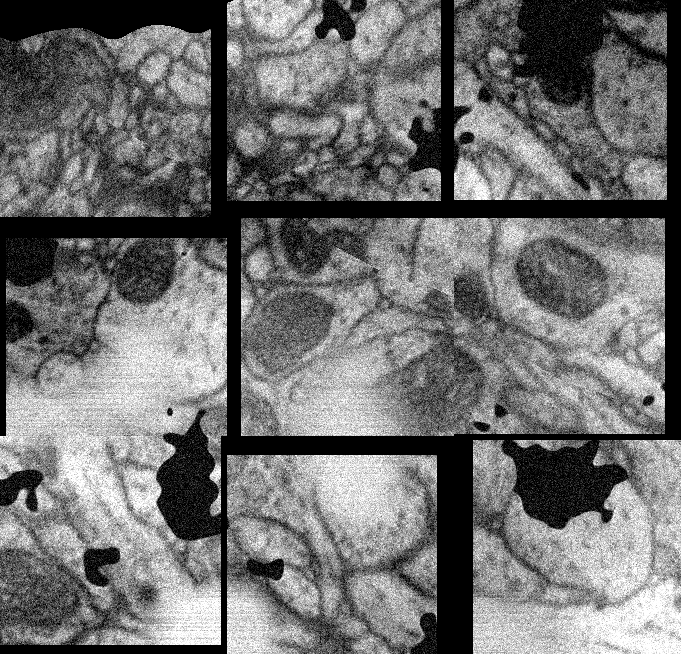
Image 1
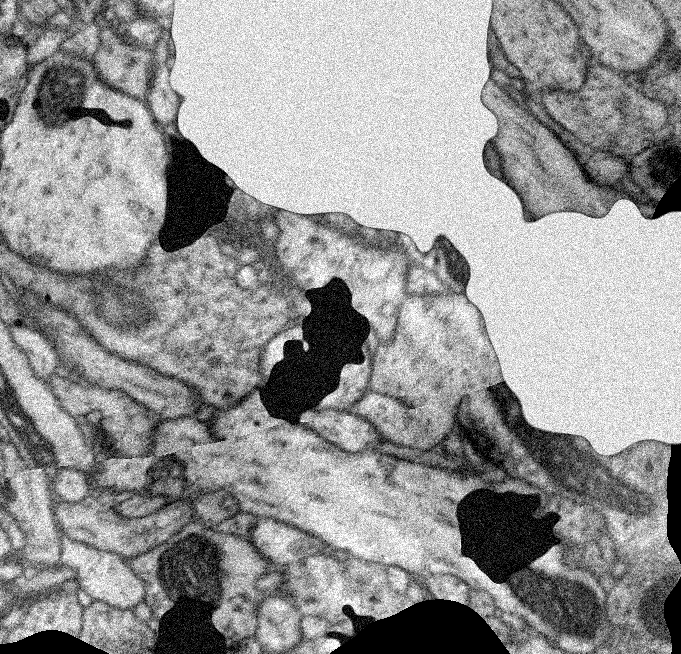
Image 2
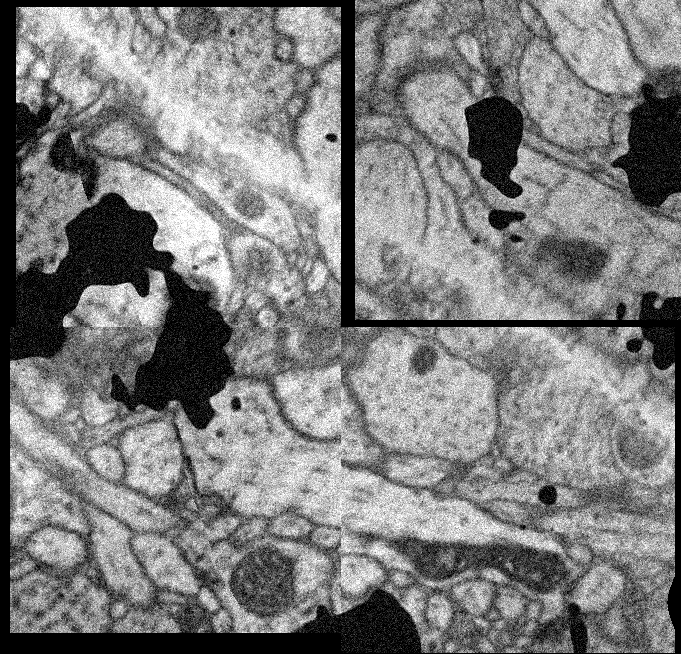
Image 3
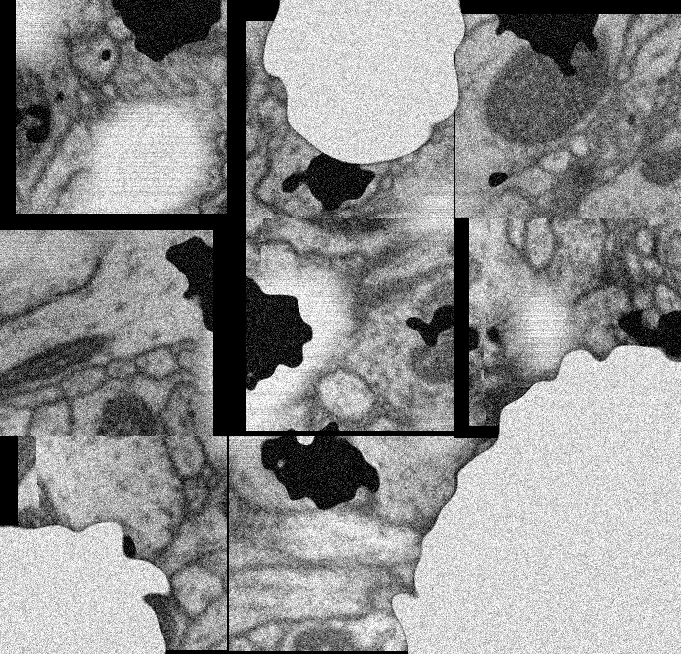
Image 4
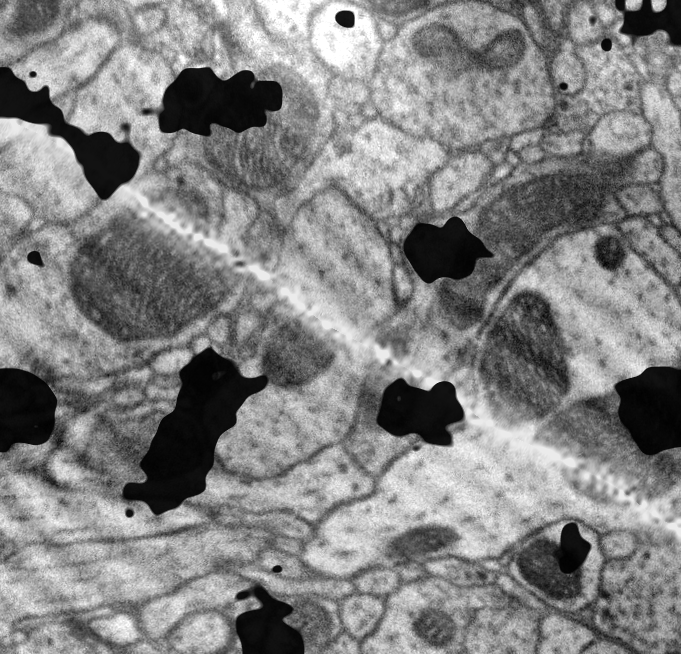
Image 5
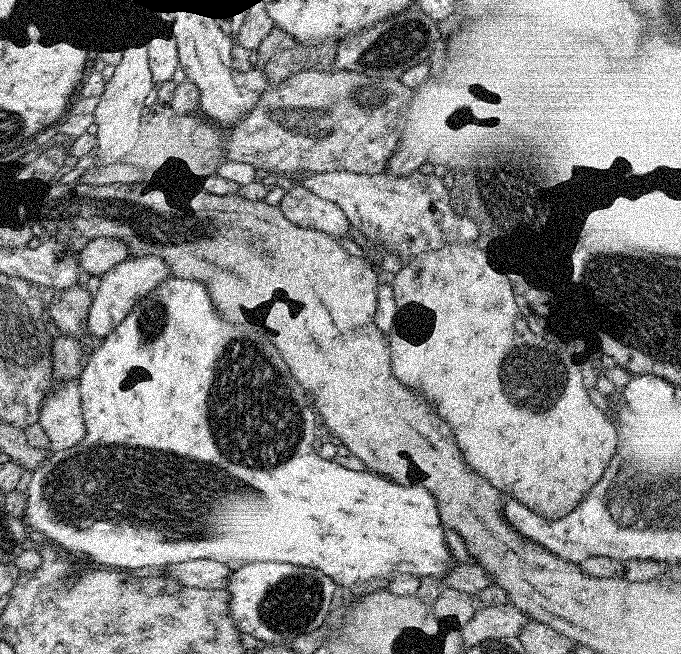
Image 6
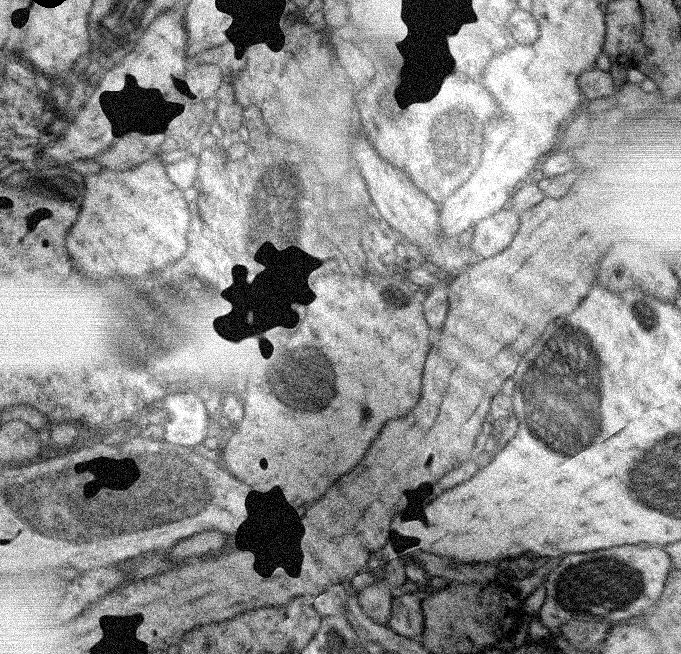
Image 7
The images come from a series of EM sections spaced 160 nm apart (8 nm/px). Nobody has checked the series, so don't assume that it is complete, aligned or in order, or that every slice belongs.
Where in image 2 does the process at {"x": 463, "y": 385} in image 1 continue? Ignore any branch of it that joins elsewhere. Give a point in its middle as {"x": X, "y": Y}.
{"x": 371, "y": 285}

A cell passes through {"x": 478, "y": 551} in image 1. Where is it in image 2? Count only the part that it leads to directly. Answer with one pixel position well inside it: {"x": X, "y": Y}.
{"x": 349, "y": 434}

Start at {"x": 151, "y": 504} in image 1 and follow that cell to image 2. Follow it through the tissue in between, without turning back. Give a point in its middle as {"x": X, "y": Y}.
{"x": 40, "y": 356}

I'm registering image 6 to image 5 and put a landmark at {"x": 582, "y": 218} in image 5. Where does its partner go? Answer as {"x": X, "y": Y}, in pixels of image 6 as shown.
{"x": 196, "y": 254}

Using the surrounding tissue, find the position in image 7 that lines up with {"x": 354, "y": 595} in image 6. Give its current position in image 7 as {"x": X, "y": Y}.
{"x": 501, "y": 589}

